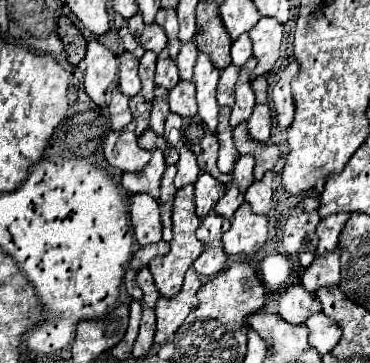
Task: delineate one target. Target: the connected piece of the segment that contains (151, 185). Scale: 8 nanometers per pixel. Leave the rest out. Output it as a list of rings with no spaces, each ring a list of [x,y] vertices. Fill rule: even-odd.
[[[160,150],[152,152],[152,160],[140,170],[140,172],[124,172],[122,174],[122,186],[130,192],[146,192],[154,198],[160,196],[160,178],[166,170],[164,154]]]

